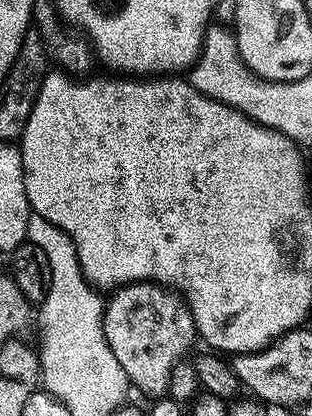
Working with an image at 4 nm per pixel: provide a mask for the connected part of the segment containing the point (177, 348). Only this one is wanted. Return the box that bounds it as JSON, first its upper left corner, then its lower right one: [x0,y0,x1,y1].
[103,282,196,398]

